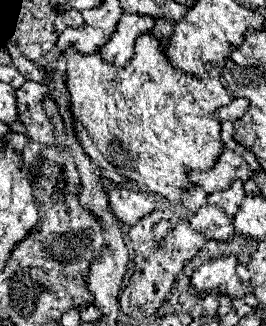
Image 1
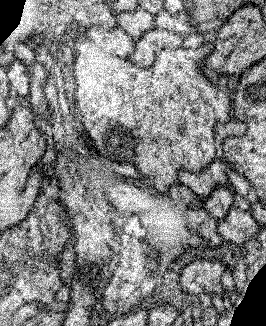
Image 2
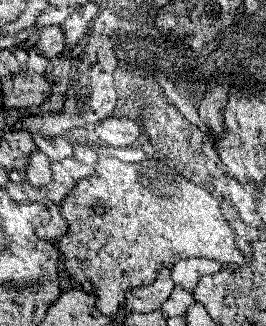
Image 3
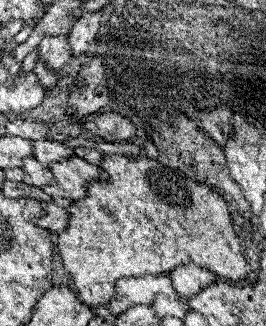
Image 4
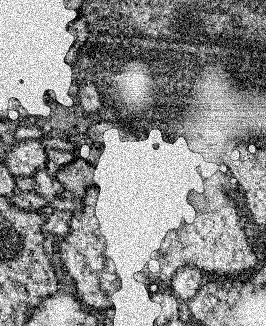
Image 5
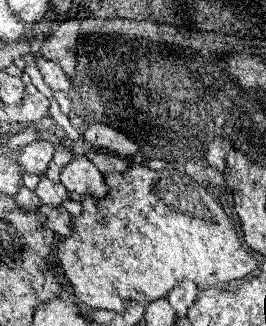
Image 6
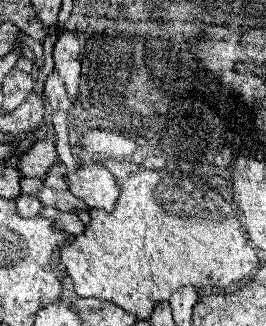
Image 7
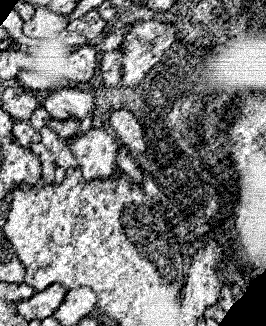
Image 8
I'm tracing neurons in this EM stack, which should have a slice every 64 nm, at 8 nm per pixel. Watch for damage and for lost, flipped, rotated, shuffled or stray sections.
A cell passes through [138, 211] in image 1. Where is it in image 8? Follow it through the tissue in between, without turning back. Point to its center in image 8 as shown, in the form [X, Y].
[125, 125]

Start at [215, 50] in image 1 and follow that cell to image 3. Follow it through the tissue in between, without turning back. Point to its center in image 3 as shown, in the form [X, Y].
[72, 325]

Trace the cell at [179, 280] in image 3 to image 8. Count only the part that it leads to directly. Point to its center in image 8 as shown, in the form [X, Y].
[80, 302]

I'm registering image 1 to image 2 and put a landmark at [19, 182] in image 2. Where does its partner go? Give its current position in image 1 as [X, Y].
[30, 209]

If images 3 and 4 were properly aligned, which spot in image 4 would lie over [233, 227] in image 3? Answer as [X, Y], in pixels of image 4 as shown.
[232, 233]

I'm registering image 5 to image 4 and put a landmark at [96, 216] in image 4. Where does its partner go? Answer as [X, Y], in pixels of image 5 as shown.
[90, 216]

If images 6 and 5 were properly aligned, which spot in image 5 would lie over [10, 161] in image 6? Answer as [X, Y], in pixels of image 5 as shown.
[5, 167]

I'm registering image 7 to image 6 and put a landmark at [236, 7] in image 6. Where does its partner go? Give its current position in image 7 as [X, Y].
[240, 4]

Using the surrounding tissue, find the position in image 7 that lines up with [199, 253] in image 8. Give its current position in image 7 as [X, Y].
[238, 184]

